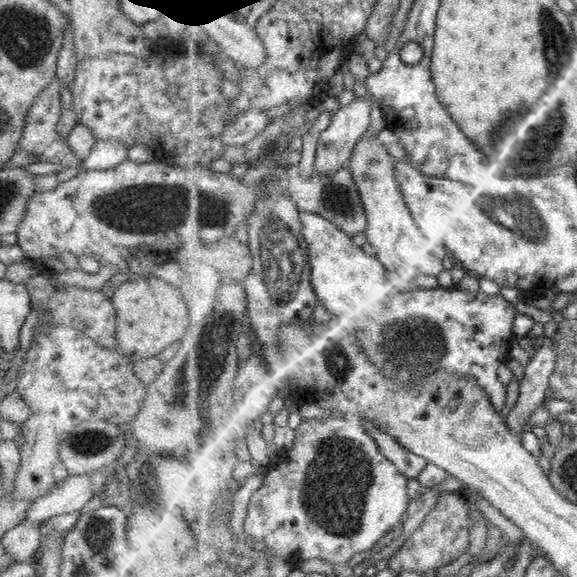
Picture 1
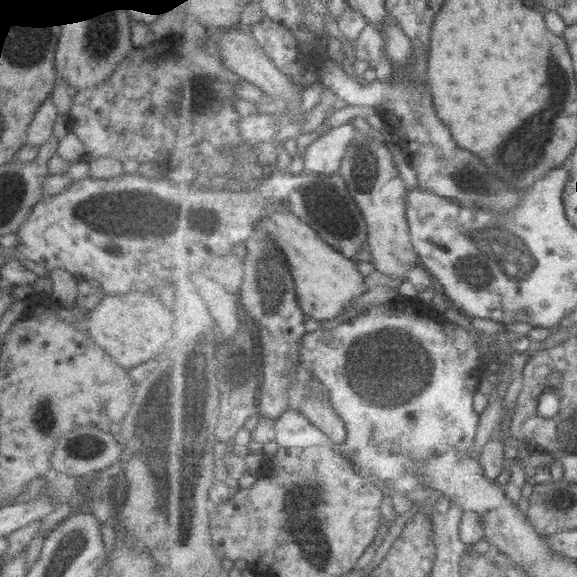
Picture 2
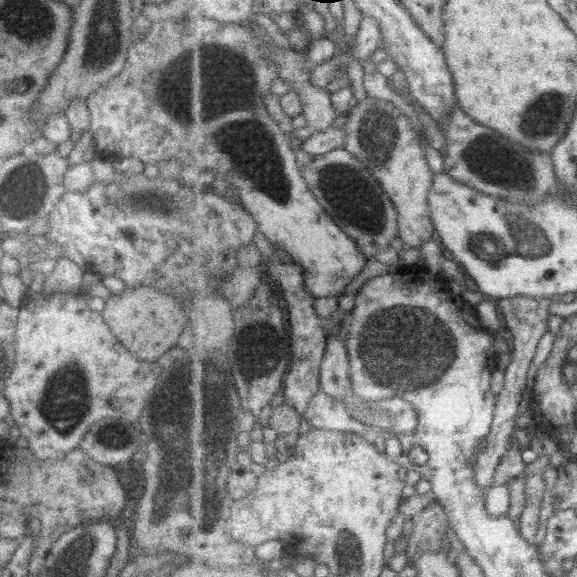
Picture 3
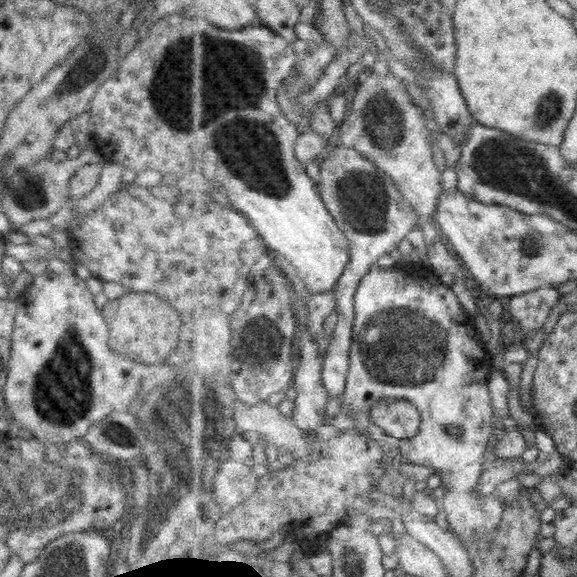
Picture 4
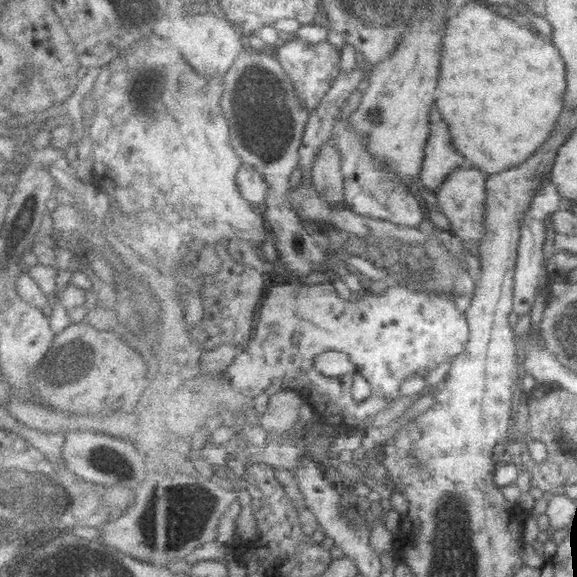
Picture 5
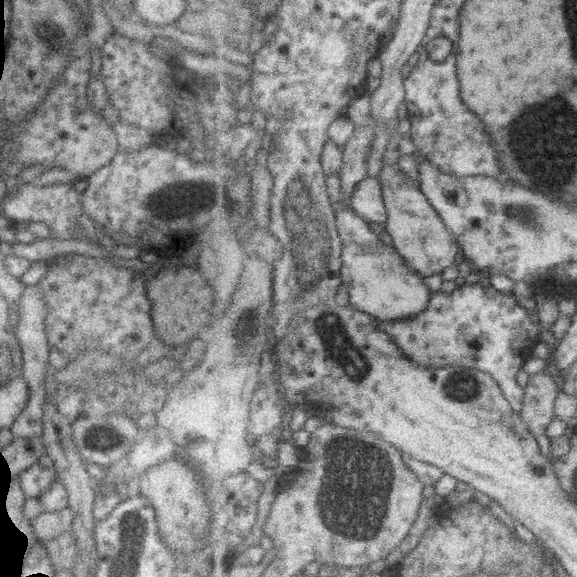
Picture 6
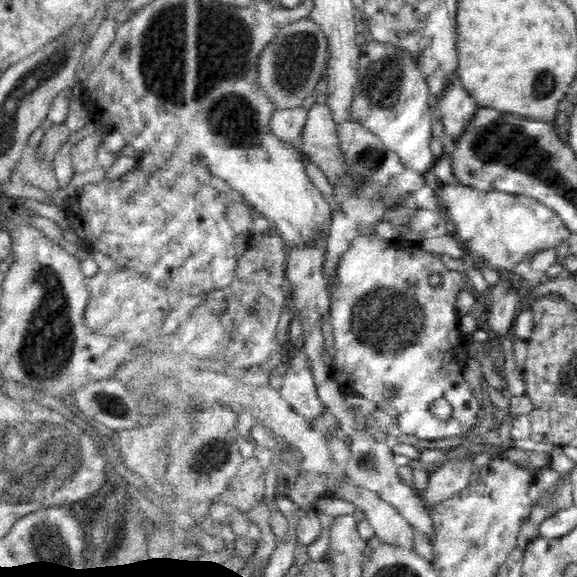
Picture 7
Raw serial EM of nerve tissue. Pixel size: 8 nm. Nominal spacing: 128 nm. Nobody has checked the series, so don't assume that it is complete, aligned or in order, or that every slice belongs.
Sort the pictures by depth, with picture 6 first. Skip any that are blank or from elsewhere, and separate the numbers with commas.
6, 1, 2, 3, 4, 7, 5

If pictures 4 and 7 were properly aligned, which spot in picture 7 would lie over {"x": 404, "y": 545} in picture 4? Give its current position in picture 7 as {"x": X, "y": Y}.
{"x": 387, "y": 522}

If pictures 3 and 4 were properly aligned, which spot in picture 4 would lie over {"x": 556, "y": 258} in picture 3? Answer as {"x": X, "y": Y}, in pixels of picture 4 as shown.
{"x": 556, "y": 259}

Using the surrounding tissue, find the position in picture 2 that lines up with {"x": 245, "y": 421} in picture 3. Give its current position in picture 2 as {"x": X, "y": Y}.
{"x": 224, "y": 435}

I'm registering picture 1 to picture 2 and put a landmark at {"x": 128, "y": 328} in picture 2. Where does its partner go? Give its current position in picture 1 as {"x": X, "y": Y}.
{"x": 141, "y": 322}

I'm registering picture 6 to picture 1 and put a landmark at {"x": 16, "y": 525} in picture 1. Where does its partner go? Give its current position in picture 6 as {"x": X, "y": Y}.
{"x": 43, "y": 520}

